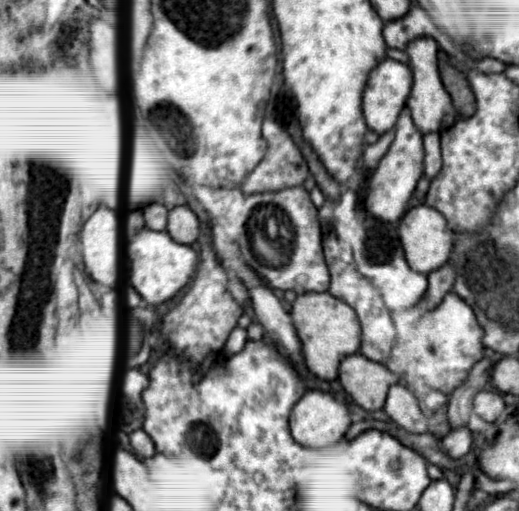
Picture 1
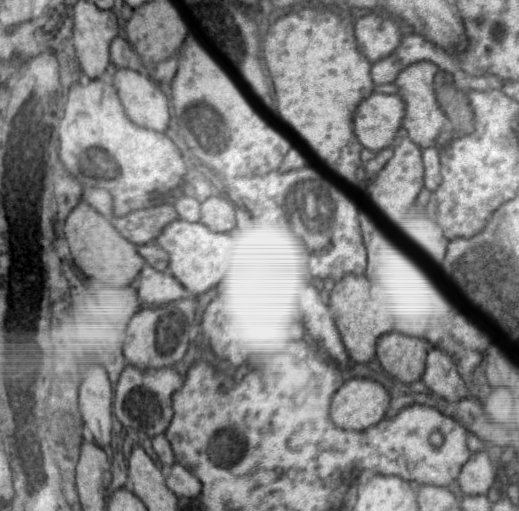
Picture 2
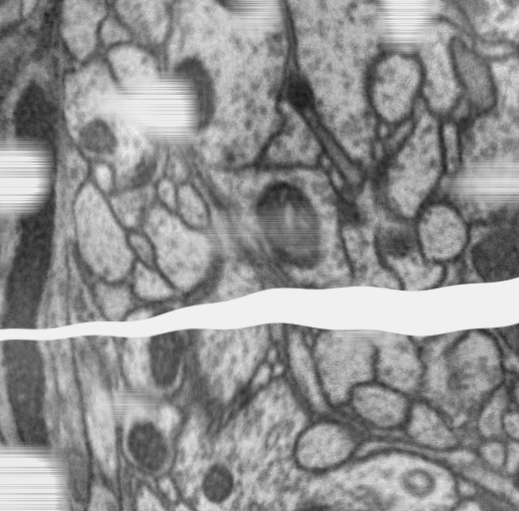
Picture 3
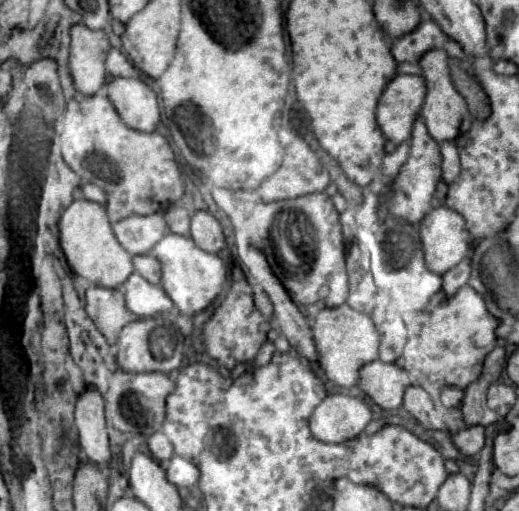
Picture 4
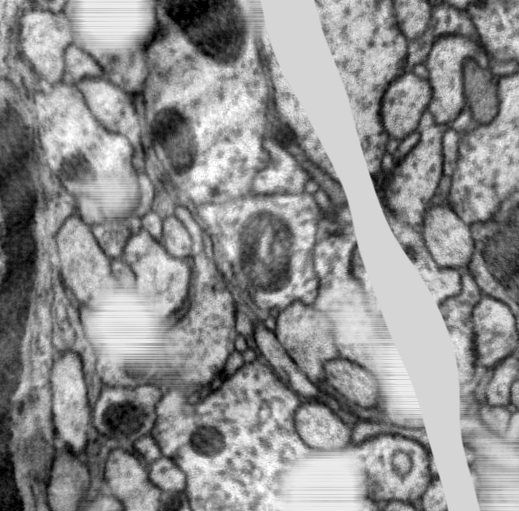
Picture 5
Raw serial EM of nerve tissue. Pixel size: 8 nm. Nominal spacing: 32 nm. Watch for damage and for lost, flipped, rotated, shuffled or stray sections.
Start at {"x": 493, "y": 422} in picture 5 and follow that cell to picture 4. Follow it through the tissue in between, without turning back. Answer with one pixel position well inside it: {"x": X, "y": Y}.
{"x": 471, "y": 440}

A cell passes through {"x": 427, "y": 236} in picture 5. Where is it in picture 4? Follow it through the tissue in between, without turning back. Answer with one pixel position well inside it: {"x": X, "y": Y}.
{"x": 445, "y": 238}

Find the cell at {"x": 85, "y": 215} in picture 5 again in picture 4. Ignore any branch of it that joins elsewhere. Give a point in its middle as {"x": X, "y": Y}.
{"x": 91, "y": 192}

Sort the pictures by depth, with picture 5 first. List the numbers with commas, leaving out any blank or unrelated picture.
5, 3, 2, 1, 4

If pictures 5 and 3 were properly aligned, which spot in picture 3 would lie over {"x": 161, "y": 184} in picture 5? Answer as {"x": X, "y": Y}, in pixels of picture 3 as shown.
{"x": 175, "y": 146}

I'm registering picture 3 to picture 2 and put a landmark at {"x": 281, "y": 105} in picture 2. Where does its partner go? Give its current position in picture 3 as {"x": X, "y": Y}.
{"x": 299, "y": 51}

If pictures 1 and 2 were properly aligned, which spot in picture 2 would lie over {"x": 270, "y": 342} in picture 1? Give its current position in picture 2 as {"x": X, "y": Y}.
{"x": 310, "y": 339}

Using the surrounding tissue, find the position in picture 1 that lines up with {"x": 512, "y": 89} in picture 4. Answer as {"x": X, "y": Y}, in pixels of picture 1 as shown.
{"x": 499, "y": 86}

